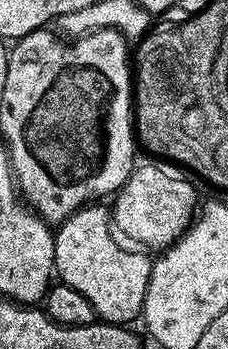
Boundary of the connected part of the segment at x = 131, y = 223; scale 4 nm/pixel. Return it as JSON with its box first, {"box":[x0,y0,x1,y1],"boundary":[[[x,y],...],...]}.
{"box":[111,160,199,248],"boundary":[[[161,160],[149,161],[153,162],[145,162],[142,166],[140,163],[117,191],[117,203],[111,206],[111,220],[116,229],[121,229],[127,237],[145,246],[166,248],[172,246],[193,222],[199,199],[192,184],[184,178],[186,175],[176,165]]]}

